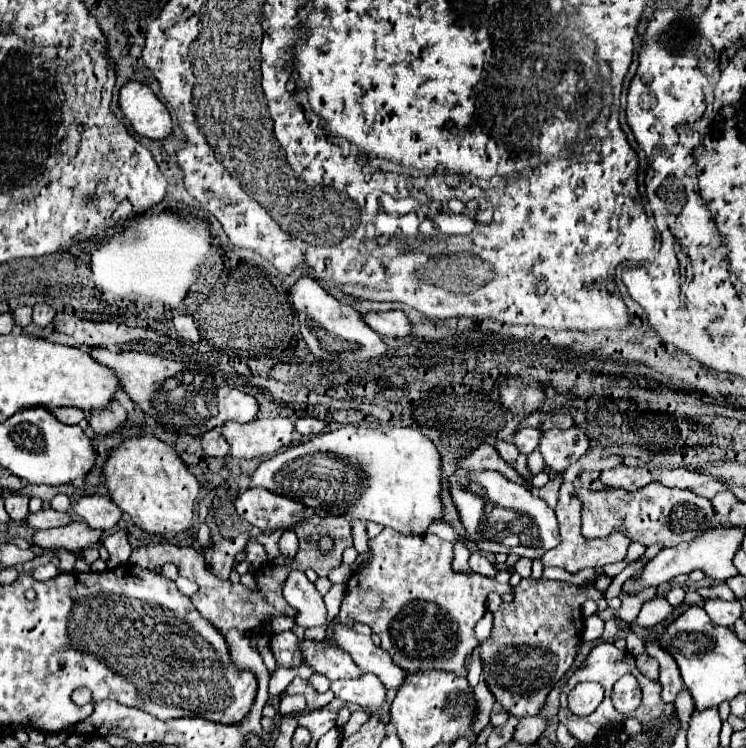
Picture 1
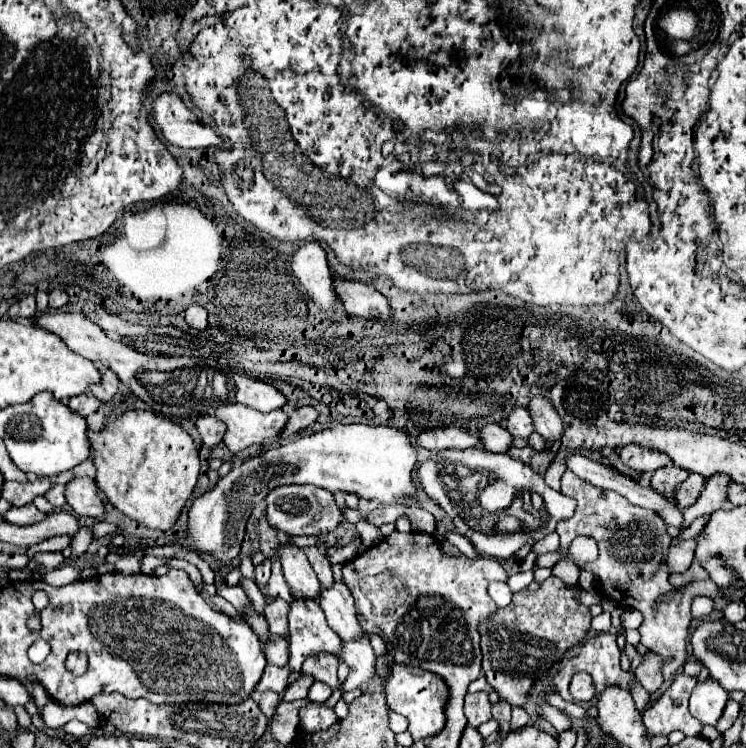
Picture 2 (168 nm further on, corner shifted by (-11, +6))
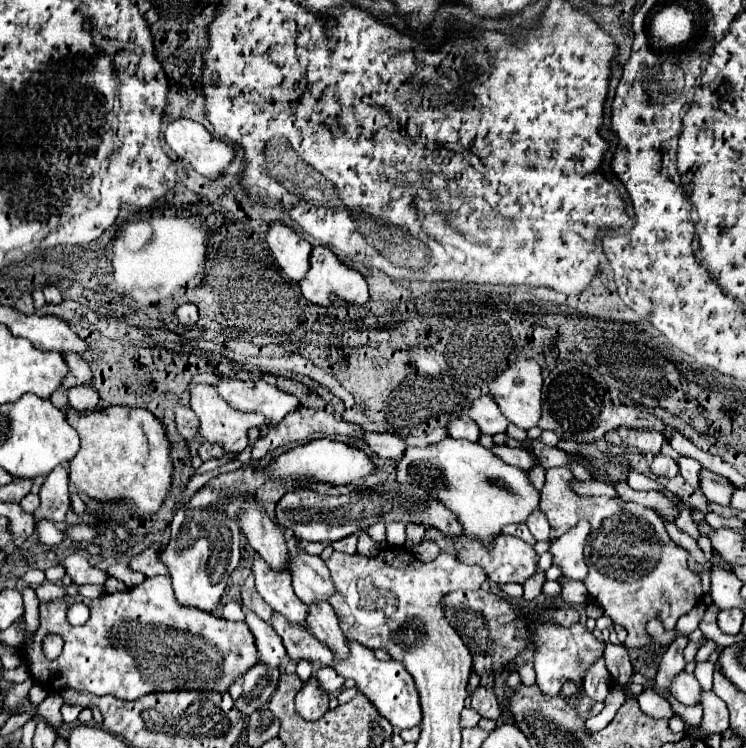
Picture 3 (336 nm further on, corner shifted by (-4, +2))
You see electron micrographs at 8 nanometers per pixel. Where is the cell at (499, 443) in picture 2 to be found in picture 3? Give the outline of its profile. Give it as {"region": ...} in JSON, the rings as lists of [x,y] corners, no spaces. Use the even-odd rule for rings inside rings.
{"region":[[[456,418],[448,424],[448,432],[450,432],[452,438],[462,438],[462,440],[468,440],[468,442],[480,440],[480,428],[476,428],[476,424],[472,424],[472,420]]]}

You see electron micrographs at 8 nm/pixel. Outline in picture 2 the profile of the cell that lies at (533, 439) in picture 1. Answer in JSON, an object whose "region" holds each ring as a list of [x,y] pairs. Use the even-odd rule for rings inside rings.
{"region":[[[515,406],[511,410],[511,414],[505,418],[505,430],[511,436],[521,436],[521,438],[527,438],[533,432],[531,418],[527,416],[527,410],[523,406]]]}

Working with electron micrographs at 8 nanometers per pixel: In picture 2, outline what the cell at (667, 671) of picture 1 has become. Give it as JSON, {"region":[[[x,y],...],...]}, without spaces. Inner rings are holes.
{"region":[[[571,470],[563,472],[561,494],[573,498],[577,506],[575,514],[567,520],[561,520],[557,526],[560,550],[567,550],[575,534],[587,534],[597,540],[599,558],[587,564],[587,570],[597,576],[597,590],[603,596],[615,600],[621,608],[639,610],[643,614],[643,626],[639,626],[641,644],[647,646],[653,654],[659,654],[663,660],[669,660],[663,664],[661,674],[663,682],[671,684],[671,680],[687,660],[685,644],[691,626],[691,602],[697,596],[715,598],[719,594],[717,584],[711,580],[693,580],[681,588],[675,588],[669,582],[669,572],[665,564],[671,536],[667,534],[667,524],[655,512],[633,506],[621,494],[601,490],[575,476]],[[671,592],[673,596],[667,598],[667,594]]]}

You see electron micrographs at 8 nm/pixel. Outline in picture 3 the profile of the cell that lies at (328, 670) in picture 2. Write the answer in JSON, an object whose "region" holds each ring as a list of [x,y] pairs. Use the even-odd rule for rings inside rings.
{"region":[[[274,614],[270,624],[282,638],[284,648],[292,660],[310,660],[312,664],[320,664],[322,668],[334,664],[330,648],[320,644],[320,640],[316,640],[316,636],[312,636],[312,632],[308,632],[306,628],[288,624],[280,614]]]}

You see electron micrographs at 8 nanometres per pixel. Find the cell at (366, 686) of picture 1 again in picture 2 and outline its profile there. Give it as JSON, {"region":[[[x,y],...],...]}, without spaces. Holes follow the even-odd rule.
{"region":[[[367,636],[343,642],[339,658],[351,668],[349,678],[343,684],[343,690],[353,690],[357,686],[363,686],[375,676],[375,654]]]}

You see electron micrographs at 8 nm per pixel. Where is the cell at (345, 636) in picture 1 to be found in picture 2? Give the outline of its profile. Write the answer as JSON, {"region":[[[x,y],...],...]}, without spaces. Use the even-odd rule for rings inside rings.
{"region":[[[335,582],[331,588],[323,588],[317,602],[325,612],[329,626],[341,636],[341,640],[351,640],[351,636],[365,636],[357,622],[353,596],[343,582]]]}

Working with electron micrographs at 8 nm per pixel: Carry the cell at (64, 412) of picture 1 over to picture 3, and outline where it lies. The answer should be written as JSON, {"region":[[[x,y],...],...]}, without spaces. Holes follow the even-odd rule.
{"region":[[[76,386],[72,390],[68,390],[68,400],[70,406],[82,414],[88,414],[96,408],[98,404],[98,392],[92,386]]]}

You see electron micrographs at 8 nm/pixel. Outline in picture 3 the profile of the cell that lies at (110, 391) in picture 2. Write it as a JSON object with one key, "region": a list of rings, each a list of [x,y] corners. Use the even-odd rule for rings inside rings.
{"region":[[[64,354],[64,358],[68,360],[68,366],[70,366],[70,372],[64,380],[64,388],[70,390],[76,386],[90,386],[92,384],[92,370],[90,370],[88,362],[76,354]]]}

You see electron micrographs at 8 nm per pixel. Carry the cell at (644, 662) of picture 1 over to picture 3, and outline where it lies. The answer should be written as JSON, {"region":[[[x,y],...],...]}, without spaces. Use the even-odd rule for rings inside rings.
{"region":[[[606,642],[604,660],[606,660],[608,672],[612,674],[612,678],[614,678],[620,686],[628,684],[628,680],[630,680],[630,676],[632,676],[632,666],[630,666],[628,650],[626,650],[624,646],[614,646],[612,642]]]}

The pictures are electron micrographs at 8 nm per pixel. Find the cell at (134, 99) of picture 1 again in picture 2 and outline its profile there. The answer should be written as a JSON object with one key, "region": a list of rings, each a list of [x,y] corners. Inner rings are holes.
{"region":[[[161,94],[155,102],[153,102],[153,112],[155,112],[155,122],[161,126],[163,136],[179,148],[221,148],[223,140],[221,136],[215,134],[215,130],[207,124],[203,124],[183,102],[177,94]]]}

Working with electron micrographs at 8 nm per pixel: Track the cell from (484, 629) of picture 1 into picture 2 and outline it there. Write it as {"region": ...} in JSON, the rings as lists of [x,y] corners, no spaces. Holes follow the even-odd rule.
{"region":[[[491,582],[487,590],[489,590],[491,600],[493,600],[499,608],[505,608],[505,606],[511,602],[511,588],[509,588],[507,582]]]}

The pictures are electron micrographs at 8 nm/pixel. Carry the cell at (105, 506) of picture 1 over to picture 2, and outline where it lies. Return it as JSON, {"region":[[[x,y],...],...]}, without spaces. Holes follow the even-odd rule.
{"region":[[[75,476],[71,482],[65,484],[65,500],[73,508],[75,516],[85,518],[105,518],[105,502],[99,498],[93,478]]]}

